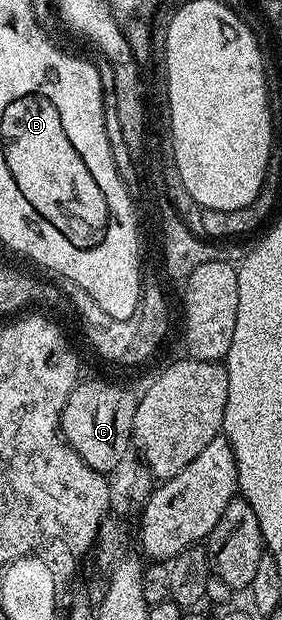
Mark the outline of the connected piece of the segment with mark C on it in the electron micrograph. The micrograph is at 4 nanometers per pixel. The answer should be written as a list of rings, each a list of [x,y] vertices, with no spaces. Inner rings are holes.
[[[86,381],[74,386],[62,412],[62,435],[66,442],[97,473],[113,474],[132,449],[134,416],[138,406],[135,394],[110,381]]]

